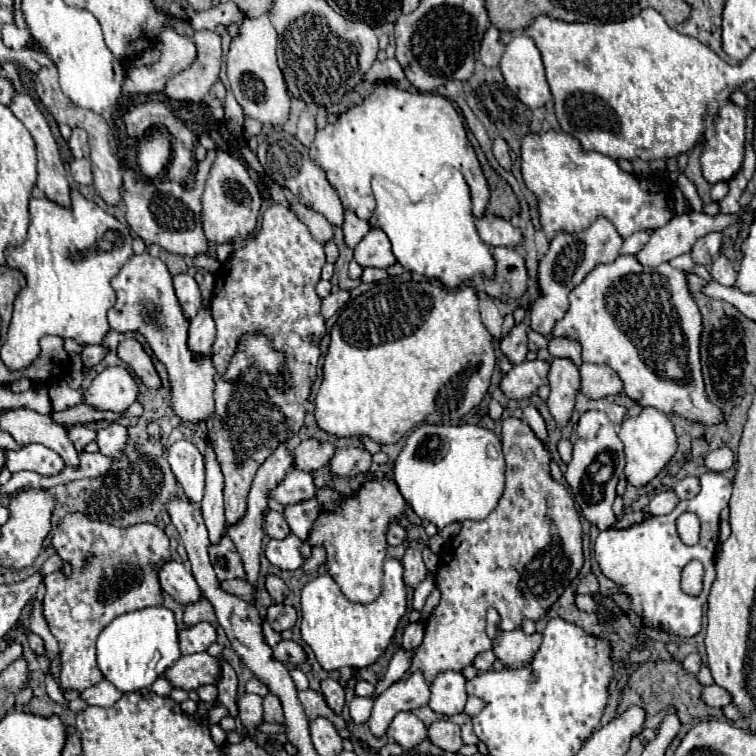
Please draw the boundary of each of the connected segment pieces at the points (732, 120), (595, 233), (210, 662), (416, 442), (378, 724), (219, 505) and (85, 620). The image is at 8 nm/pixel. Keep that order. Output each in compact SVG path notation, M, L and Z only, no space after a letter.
M724 103L718 111L718 115L714 117L714 135L708 137L704 141L702 147L702 173L704 179L714 185L718 181L730 181L734 177L734 173L740 169L742 161L744 161L744 143L746 143L746 119L744 119L744 109L740 109L734 103Z
M596 219L586 231L580 235L572 233L560 233L552 239L548 255L540 261L538 267L538 285L540 285L540 297L534 301L530 309L530 329L542 335L550 335L556 321L560 321L568 311L568 293L600 263L612 263L620 255L622 239L612 223L608 219Z
M208 653L182 655L164 673L164 677L170 681L172 687L184 689L184 691L198 689L200 685L206 685L206 683L216 683L218 675L220 675L220 659L210 657Z
M418 425L410 437L406 439L400 455L394 461L394 481L398 483L400 493L412 511L430 523L434 523L440 531L450 523L462 523L468 519L482 521L486 519L498 505L504 493L504 455L500 439L478 425Z
M412 671L406 679L392 683L384 693L374 701L372 715L368 719L370 731L380 737L386 733L388 723L398 711L412 711L428 705L430 701L430 683L422 671Z
M208 445L208 461L206 461L206 489L204 489L204 499L200 503L208 533L210 533L210 543L218 543L218 539L226 531L224 523L224 503L222 503L222 471L220 465L216 463L216 455Z
M80 513L64 517L52 537L52 545L62 559L68 559L72 577L66 579L62 571L54 571L44 577L44 615L60 645L60 685L84 691L104 679L96 665L94 649L102 629L122 613L162 605L162 589L154 577L154 567L170 559L170 545L166 533L152 523L138 523L128 529L120 529L86 519Z

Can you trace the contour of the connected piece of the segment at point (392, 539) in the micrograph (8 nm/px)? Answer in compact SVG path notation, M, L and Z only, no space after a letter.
M392 525L392 527L388 529L388 543L390 543L392 547L400 545L400 543L406 541L406 539L408 539L408 535L406 535L406 529L404 529L404 527L400 527L400 525Z

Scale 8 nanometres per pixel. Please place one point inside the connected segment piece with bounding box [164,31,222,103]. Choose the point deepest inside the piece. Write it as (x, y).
(192, 84)

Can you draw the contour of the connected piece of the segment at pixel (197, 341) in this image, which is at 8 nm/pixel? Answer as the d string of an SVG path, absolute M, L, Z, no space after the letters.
M200 307L196 317L190 319L188 347L196 355L210 353L214 337L216 337L216 327L214 327L214 319L212 319L212 313L210 313L210 307Z

